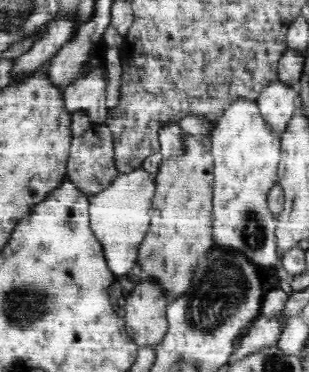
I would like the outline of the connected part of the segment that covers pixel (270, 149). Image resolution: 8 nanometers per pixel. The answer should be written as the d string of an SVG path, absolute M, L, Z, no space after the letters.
M248 98L236 99L219 117L216 129L210 137L211 154L214 158L214 186L213 201L213 234L216 244L226 247L237 247L245 251L253 262L260 267L277 266L279 249L277 244L276 215L269 208L268 198L270 190L278 185L278 169L281 166L281 135L269 119L262 115L261 105L257 100Z

